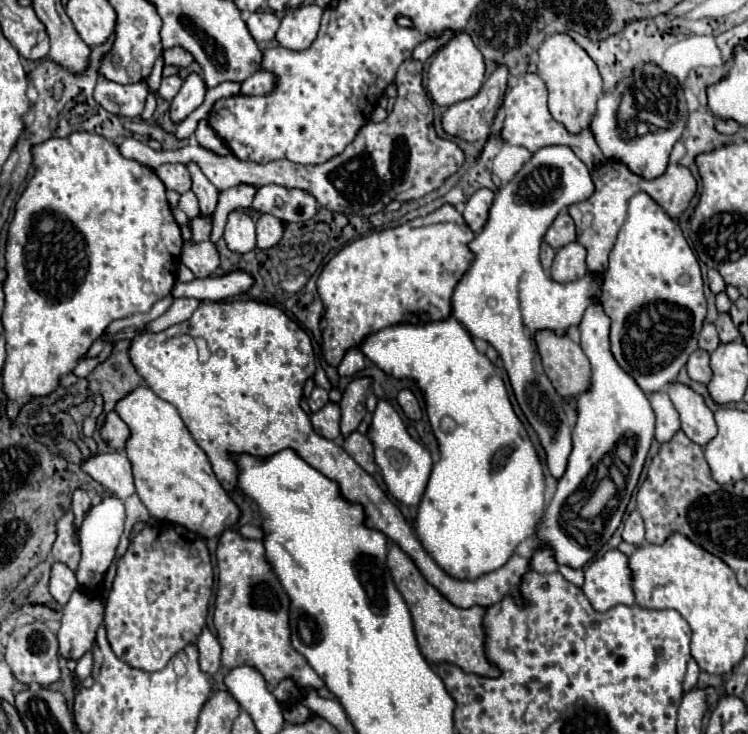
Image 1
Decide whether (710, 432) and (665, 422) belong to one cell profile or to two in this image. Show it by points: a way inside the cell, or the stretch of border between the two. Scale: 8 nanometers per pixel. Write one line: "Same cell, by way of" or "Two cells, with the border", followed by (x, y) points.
Two cells, with the border (665, 391), (668, 393), (668, 396), (670, 397), (670, 400), (672, 401), (674, 408), (676, 408), (677, 413), (679, 414), (681, 422), (681, 431)

